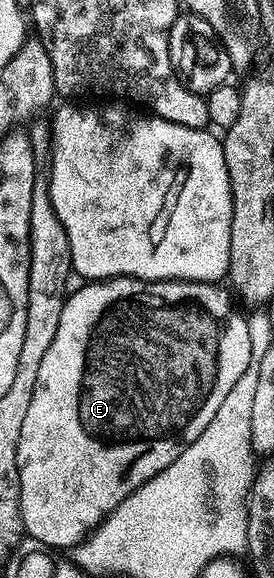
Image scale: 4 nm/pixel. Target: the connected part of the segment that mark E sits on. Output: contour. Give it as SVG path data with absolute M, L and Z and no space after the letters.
M113 277L81 285L84 286L73 297L71 294L65 300L62 320L58 322L58 335L54 335L54 343L50 343L50 351L46 351L42 367L38 367L34 399L30 399L30 411L26 411L18 443L20 510L24 531L31 540L40 541L53 551L71 550L72 546L89 536L104 518L109 517L118 503L138 491L138 487L158 475L158 471L170 467L170 463L174 463L174 459L178 459L178 455L182 455L182 451L190 447L190 443L194 443L194 439L198 439L206 427L210 427L210 419L218 415L218 407L222 407L226 395L230 395L234 383L238 383L242 371L246 371L252 361L247 316L232 306L233 298L229 290L220 289L224 287L219 284L210 281L138 281L134 277Z

